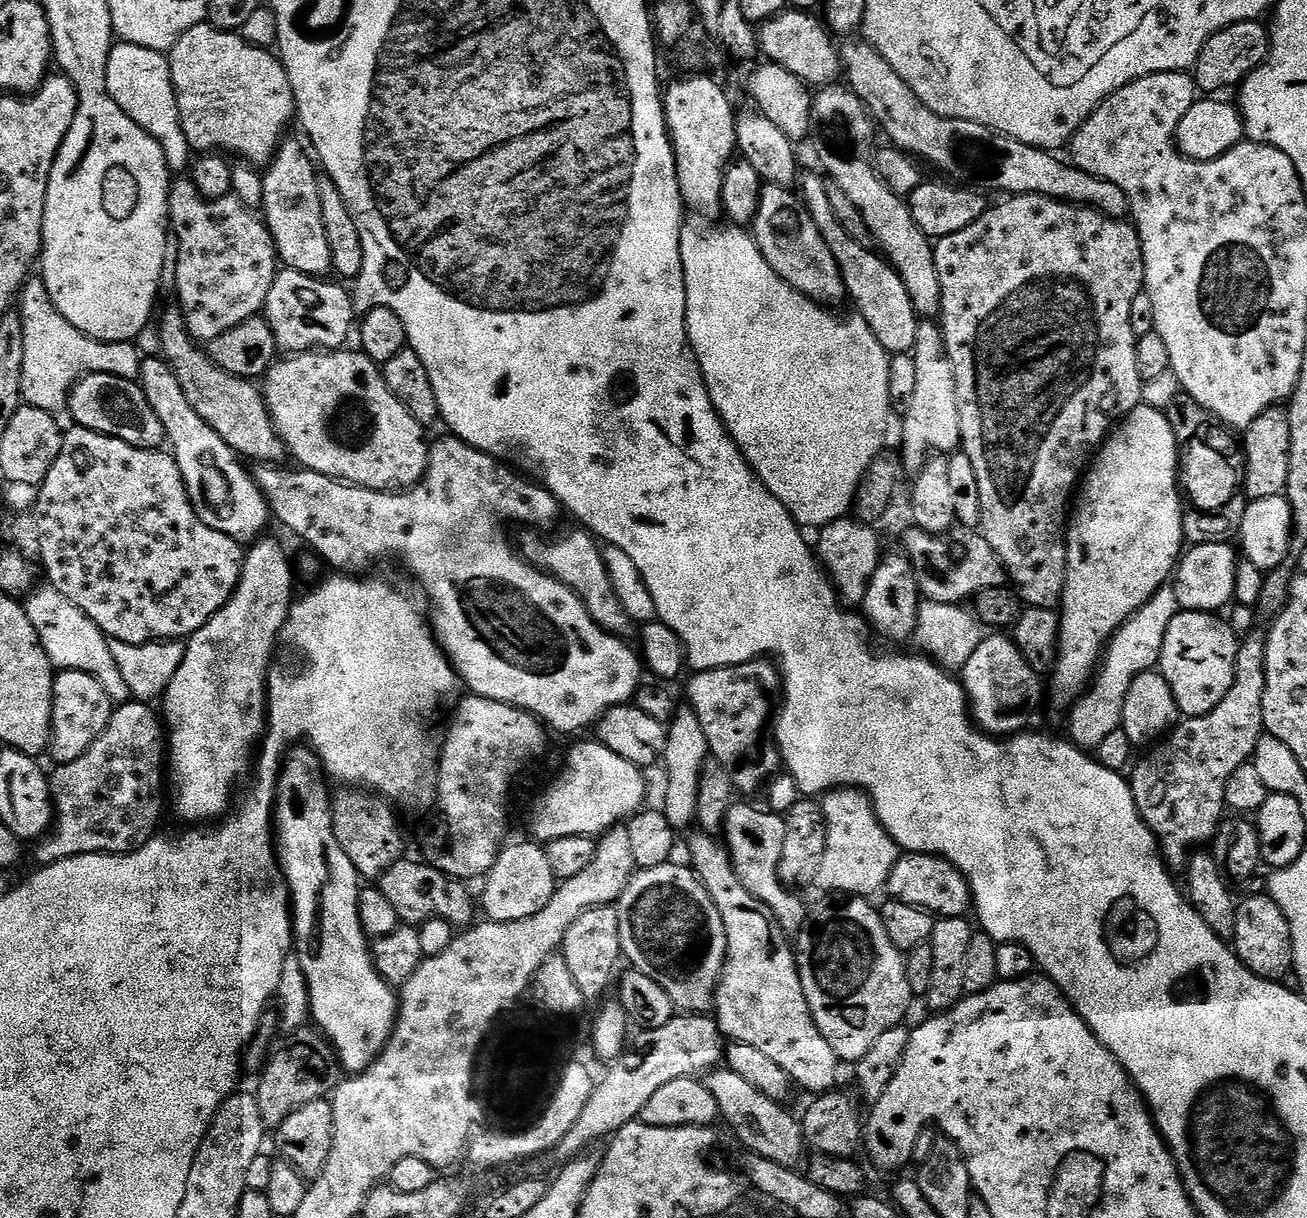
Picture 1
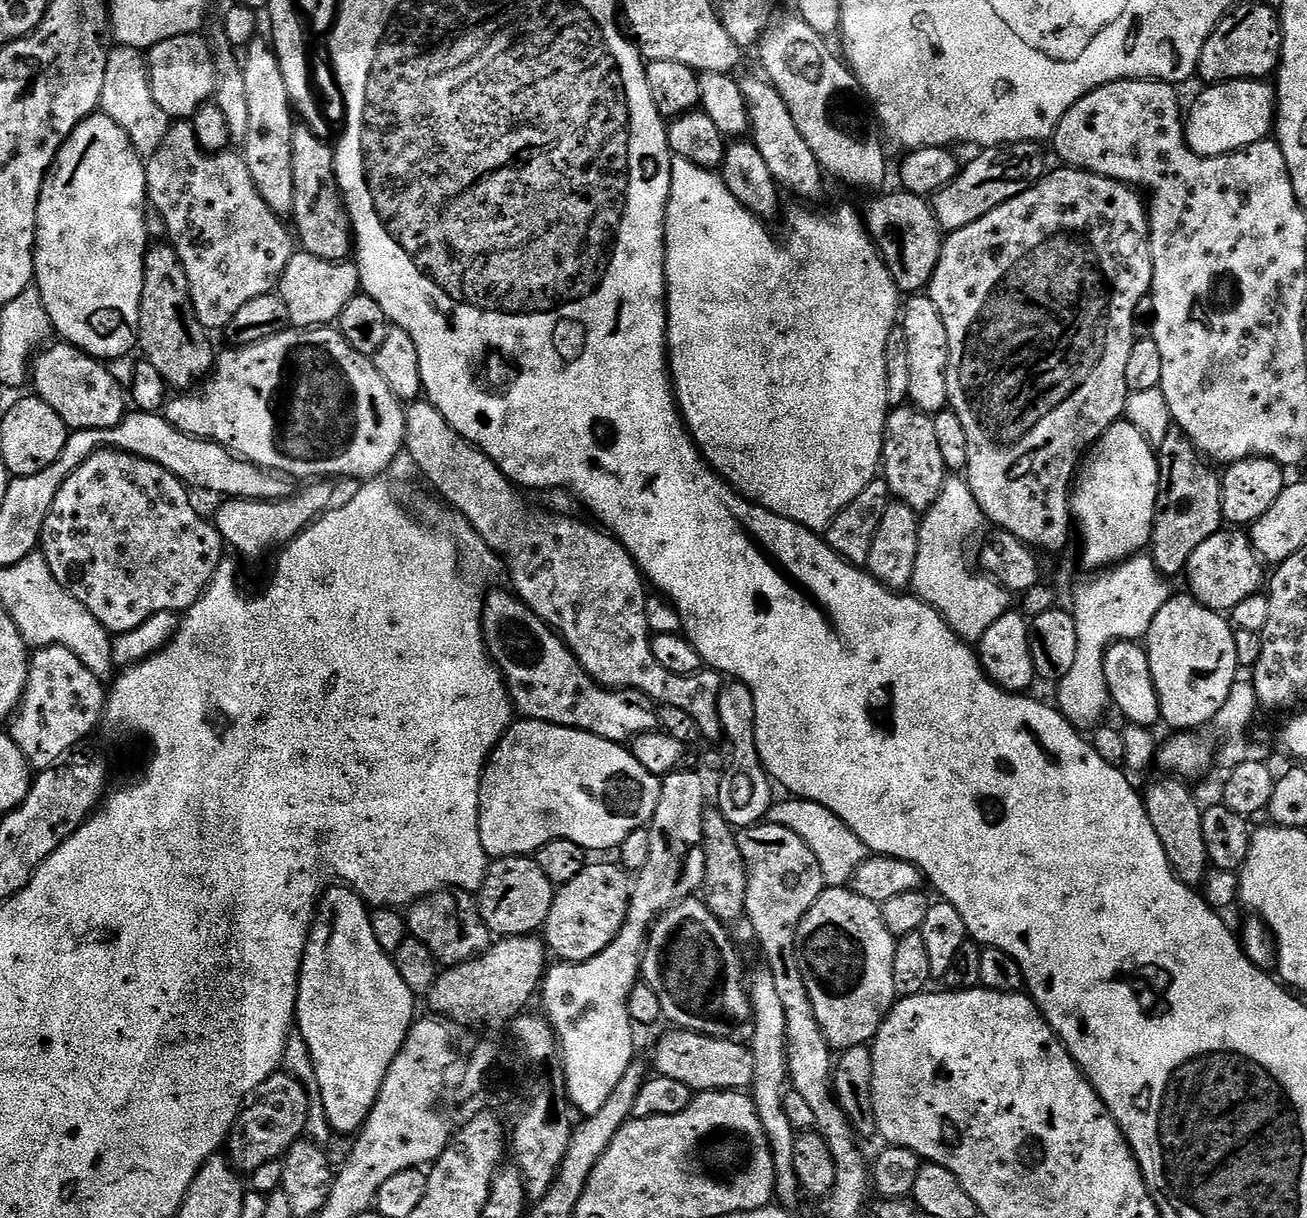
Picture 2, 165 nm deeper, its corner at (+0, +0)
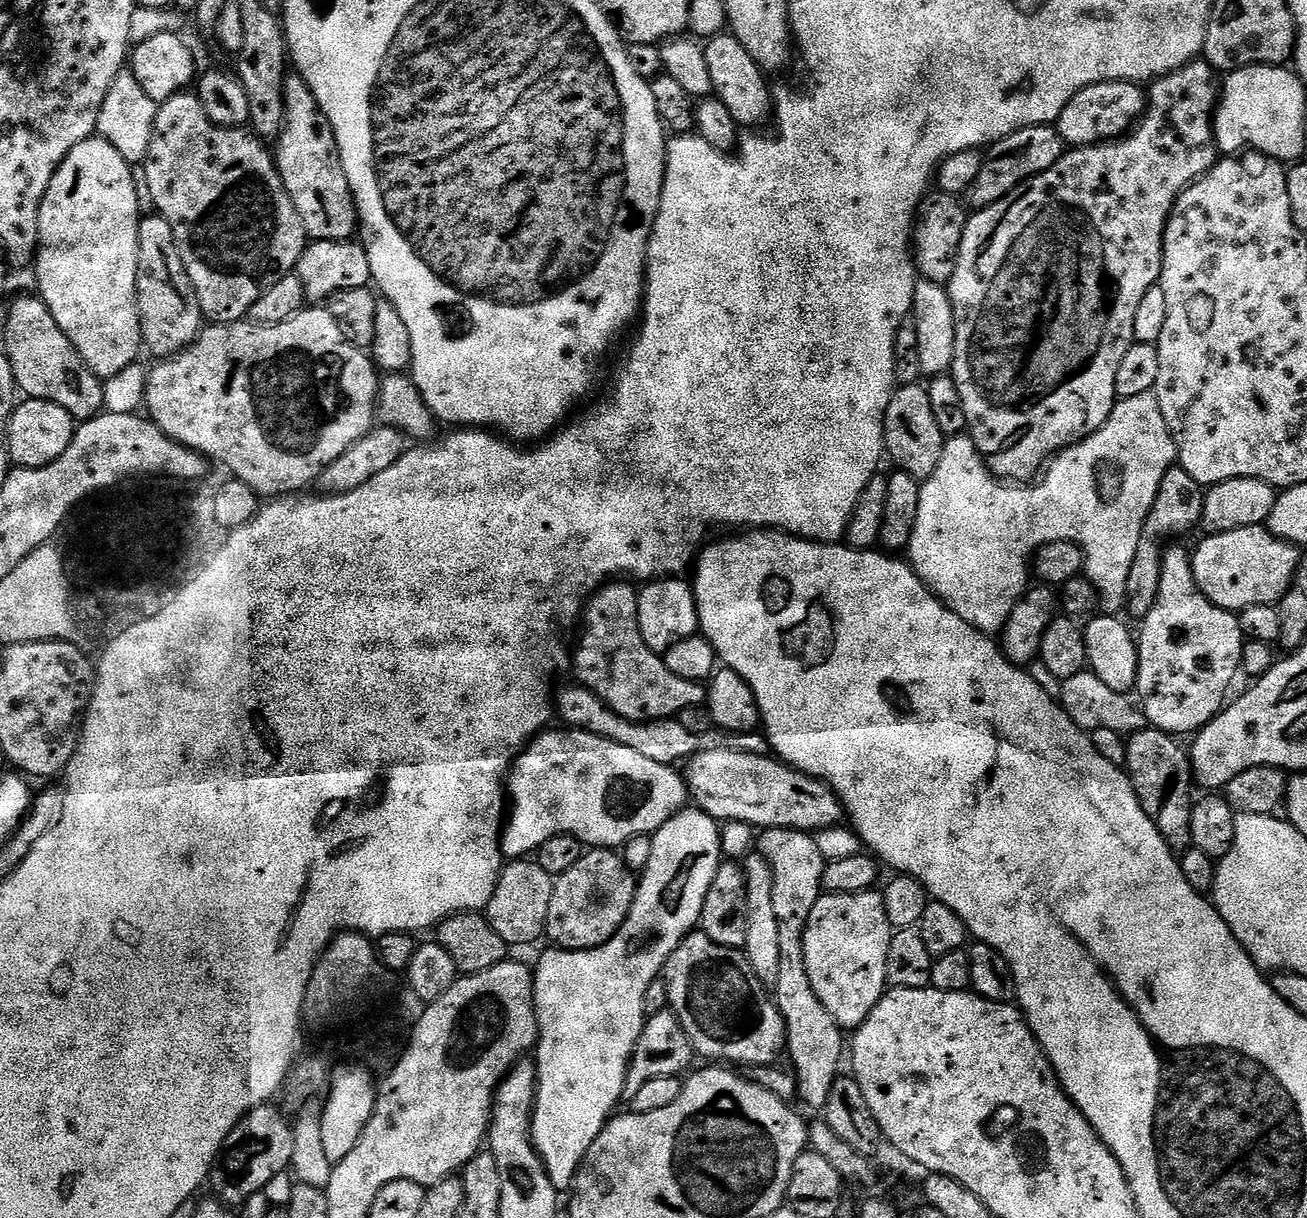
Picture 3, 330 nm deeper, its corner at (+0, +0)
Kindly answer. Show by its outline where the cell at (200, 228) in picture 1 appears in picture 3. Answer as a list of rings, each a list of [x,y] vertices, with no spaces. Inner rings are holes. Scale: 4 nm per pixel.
[[[185,90],[177,96],[171,96],[163,101],[156,109],[154,118],[154,134],[150,142],[150,150],[146,154],[142,167],[146,170],[146,196],[152,199],[152,204],[159,215],[170,222],[170,230],[174,230],[174,242],[178,246],[178,254],[182,254],[182,262],[186,266],[186,274],[190,274],[190,282],[196,291],[196,297],[200,303],[200,314],[205,321],[212,324],[235,324],[247,317],[250,306],[262,298],[264,291],[274,282],[281,280],[283,276],[295,273],[296,264],[302,258],[304,249],[310,241],[306,230],[302,226],[302,218],[298,218],[298,210],[294,210],[294,202],[290,202],[286,186],[280,177],[280,171],[276,169],[276,161],[273,153],[266,149],[265,141],[251,131],[244,128],[219,128],[214,121],[202,110],[202,102],[195,91]]]

